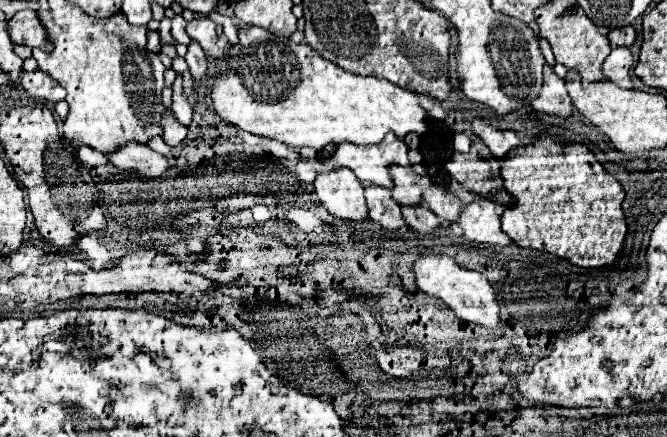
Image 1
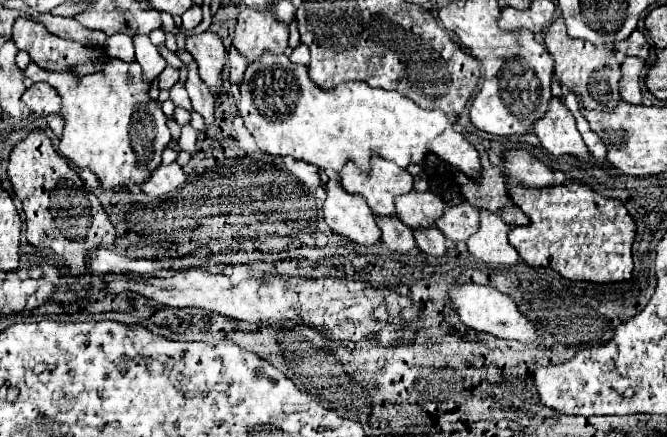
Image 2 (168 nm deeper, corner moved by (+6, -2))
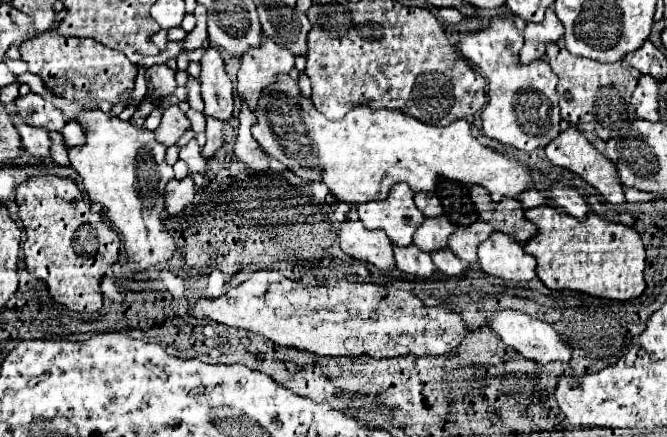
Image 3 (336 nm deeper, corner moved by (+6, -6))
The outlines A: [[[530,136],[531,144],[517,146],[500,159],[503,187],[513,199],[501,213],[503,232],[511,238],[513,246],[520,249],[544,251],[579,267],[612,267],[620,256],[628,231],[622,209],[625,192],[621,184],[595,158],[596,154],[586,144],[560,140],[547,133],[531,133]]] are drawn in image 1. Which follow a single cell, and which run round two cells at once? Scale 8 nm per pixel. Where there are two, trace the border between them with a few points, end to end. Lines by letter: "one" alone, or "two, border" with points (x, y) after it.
A: one

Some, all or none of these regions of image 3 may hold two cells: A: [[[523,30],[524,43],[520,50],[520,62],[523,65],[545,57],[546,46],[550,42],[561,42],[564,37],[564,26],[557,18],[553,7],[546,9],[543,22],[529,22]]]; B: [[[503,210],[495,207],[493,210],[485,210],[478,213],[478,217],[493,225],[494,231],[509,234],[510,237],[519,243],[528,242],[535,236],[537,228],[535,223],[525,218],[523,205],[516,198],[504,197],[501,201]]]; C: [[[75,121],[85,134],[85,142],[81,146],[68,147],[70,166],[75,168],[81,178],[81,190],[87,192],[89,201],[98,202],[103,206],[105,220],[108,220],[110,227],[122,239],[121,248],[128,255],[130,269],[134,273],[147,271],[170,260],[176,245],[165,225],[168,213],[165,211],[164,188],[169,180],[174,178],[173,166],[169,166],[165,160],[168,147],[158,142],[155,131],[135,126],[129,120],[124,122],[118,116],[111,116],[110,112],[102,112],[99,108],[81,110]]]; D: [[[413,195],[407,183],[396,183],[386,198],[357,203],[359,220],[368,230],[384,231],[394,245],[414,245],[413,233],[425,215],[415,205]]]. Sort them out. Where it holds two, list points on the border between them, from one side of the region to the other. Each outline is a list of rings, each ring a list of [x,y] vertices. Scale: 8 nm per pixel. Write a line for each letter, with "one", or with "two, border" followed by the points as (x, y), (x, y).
A: one
B: one
C: one
D: one

